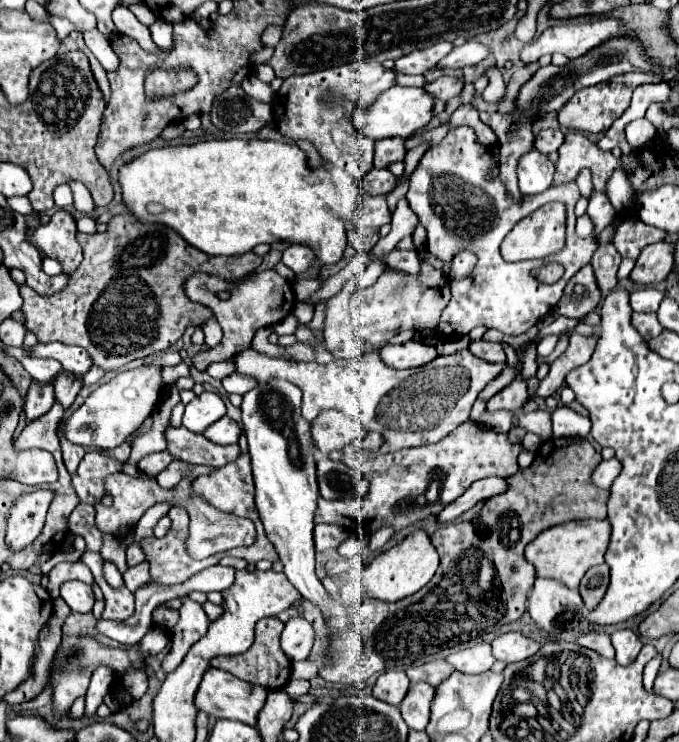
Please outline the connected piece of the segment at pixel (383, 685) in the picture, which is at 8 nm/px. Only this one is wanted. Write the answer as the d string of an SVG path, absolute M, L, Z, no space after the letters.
M384 672L376 680L372 696L382 700L382 702L398 706L406 696L408 686L410 686L410 682L408 682L408 676L404 672Z

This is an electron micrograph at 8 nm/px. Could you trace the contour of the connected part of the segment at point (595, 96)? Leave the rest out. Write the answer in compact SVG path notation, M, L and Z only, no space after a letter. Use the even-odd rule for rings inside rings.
M630 72L620 75L620 78L612 78L604 84L596 84L590 88L584 88L580 92L576 92L566 104L564 108L558 112L558 122L564 128L570 130L580 130L580 132L602 132L608 130L612 126L612 122L622 116L622 112L630 106L630 98L632 92L643 83L658 83L661 81L660 75L654 75L649 72Z

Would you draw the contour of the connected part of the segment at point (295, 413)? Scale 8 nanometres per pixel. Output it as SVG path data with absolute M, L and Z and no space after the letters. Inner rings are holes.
M270 380L268 384L260 384L254 390L242 396L242 424L248 438L248 454L252 460L252 474L256 486L256 508L260 520L264 524L268 540L274 544L282 564L284 574L292 582L292 586L312 604L316 604L332 630L346 630L348 628L348 612L328 598L324 586L320 584L318 576L314 574L314 512L320 498L318 482L316 482L316 460L314 460L314 442L310 436L310 422L306 422L300 414L300 400L302 392L298 386L288 384L284 380Z

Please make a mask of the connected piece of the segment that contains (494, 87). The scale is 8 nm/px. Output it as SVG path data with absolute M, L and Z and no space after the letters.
M490 66L484 74L488 78L488 86L486 86L486 90L484 90L482 96L488 102L498 102L504 96L504 90L506 90L506 84L502 80L502 74L500 74L500 70L496 66Z

